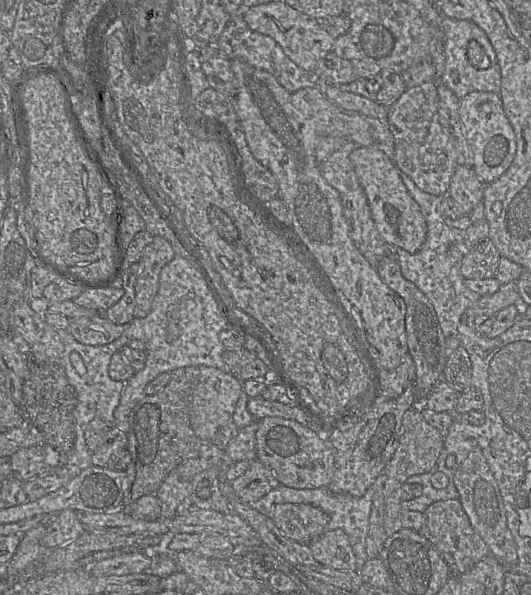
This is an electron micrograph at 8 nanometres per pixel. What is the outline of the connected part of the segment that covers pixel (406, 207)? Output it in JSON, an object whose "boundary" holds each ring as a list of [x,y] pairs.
{"boundary":[[[356,146],[350,154],[350,159],[367,196],[373,220],[381,237],[391,248],[399,248],[410,254],[419,251],[426,239],[427,225],[394,161],[380,149],[370,146]]]}

